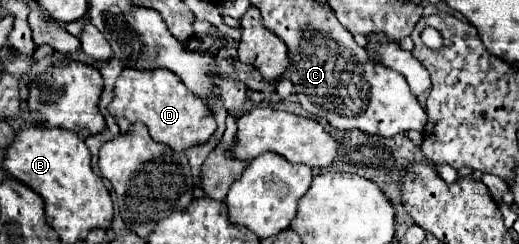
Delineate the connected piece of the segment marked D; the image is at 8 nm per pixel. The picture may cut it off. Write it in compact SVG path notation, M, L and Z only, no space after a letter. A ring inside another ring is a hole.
M124 68L114 84L114 98L108 104L108 112L116 118L122 130L126 130L126 120L130 124L134 122L146 124L154 140L168 144L176 152L184 152L194 144L206 142L216 130L214 114L204 104L204 100L194 96L182 84L182 80L178 80L178 76L174 76L174 72L166 68L156 68L156 70Z

